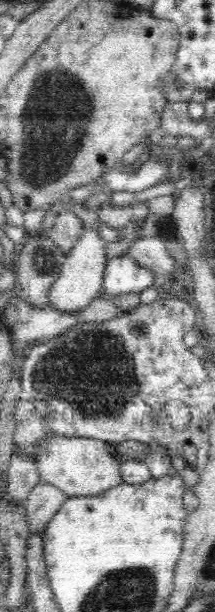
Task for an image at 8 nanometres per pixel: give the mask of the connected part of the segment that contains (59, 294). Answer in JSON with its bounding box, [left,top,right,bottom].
[48,226,107,314]

